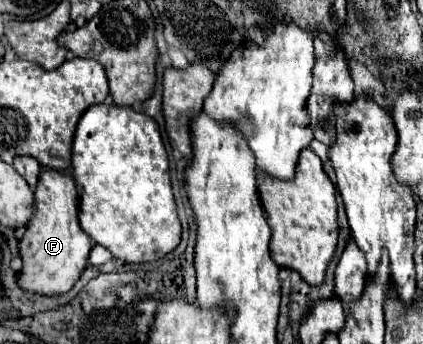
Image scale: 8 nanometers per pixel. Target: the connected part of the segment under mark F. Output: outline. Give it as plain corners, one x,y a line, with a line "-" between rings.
44,167
34,195
34,217
18,243
22,269
16,283
28,293
32,291
50,297
62,295
80,279
92,249
90,237
80,229
78,223
78,191
74,177
70,173
50,171

